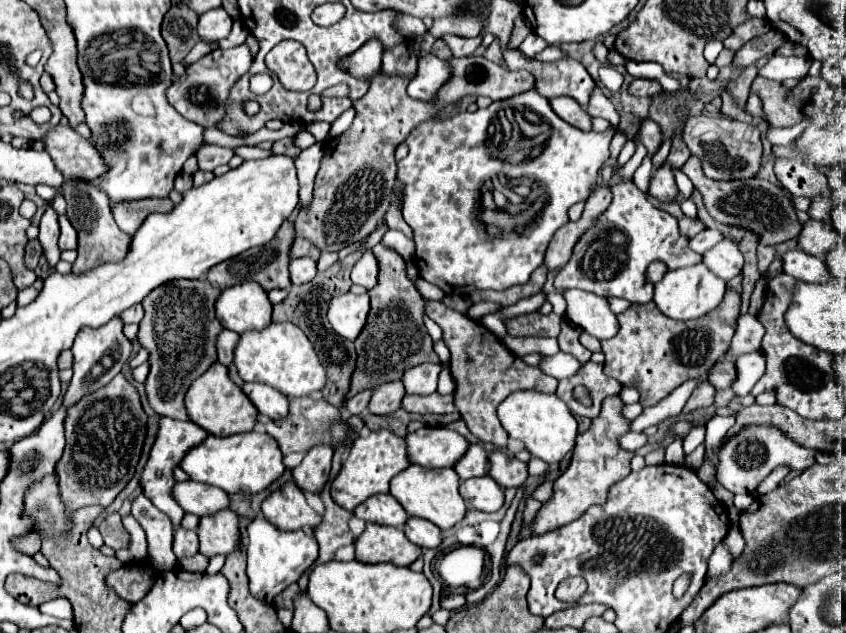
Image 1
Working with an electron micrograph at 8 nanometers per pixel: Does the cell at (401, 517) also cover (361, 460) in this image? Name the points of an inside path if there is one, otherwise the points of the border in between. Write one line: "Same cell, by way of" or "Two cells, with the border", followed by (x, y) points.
Two cells, with the border (354, 511), (361, 503), (364, 503), (368, 498), (370, 498), (370, 496), (389, 493)

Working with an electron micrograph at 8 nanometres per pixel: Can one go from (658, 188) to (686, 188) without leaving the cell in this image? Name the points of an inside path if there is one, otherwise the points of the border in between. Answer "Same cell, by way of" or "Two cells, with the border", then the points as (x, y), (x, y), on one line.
Two cells, with the border (673, 201), (673, 197), (676, 197), (679, 192), (675, 176), (673, 175), (674, 166)

